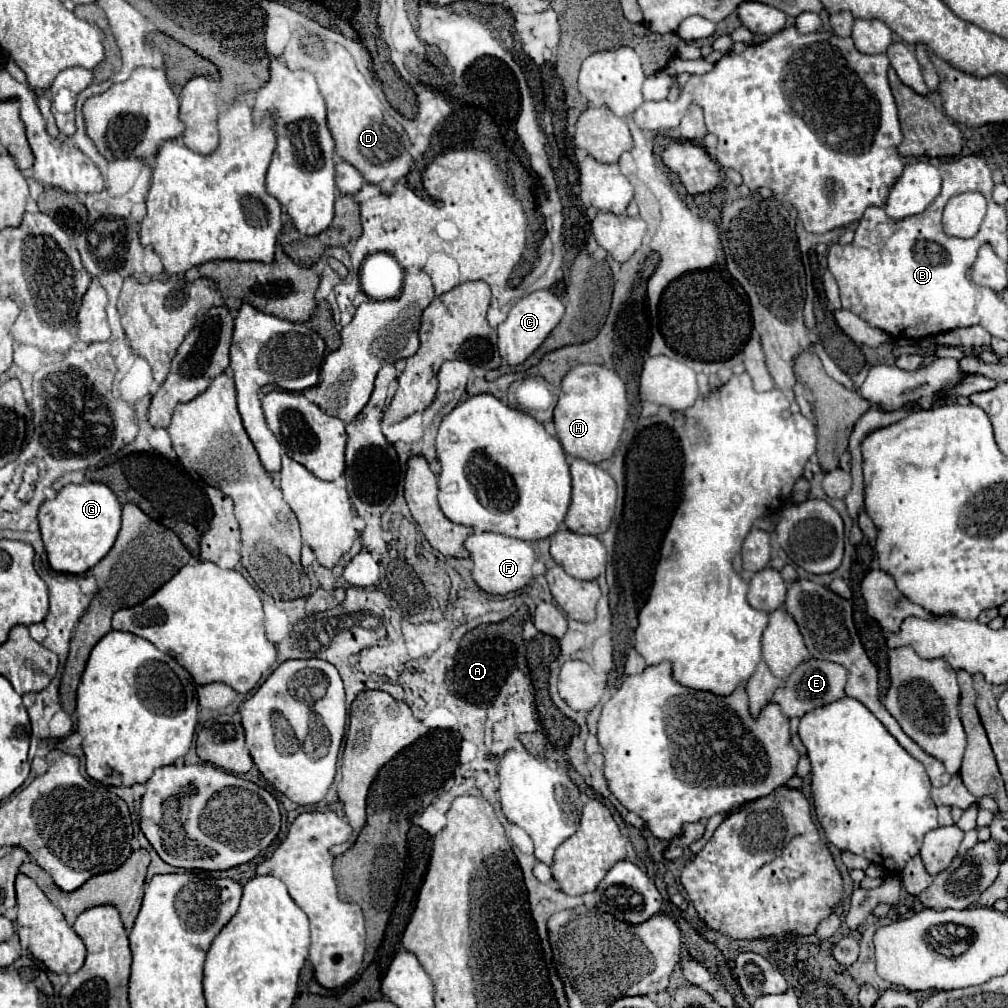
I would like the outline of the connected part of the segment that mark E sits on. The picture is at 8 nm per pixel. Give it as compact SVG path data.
M806 658L786 680L786 684L782 688L776 688L774 694L774 702L780 704L782 714L786 714L788 718L802 718L806 712L824 706L828 702L840 700L844 698L844 686L846 686L846 670L836 664L836 662L828 662L828 660L816 660L816 658Z

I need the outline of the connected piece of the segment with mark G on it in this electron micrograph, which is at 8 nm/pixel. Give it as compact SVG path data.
M100 482L66 484L54 500L44 500L38 510L38 522L50 568L66 574L84 574L98 564L116 542L120 510L122 506L114 492Z

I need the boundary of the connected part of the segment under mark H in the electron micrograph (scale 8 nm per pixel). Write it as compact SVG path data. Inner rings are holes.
M598 364L574 366L562 380L558 404L554 408L556 436L566 454L598 464L612 456L618 446L624 422L631 414L626 400L626 386L614 370Z

